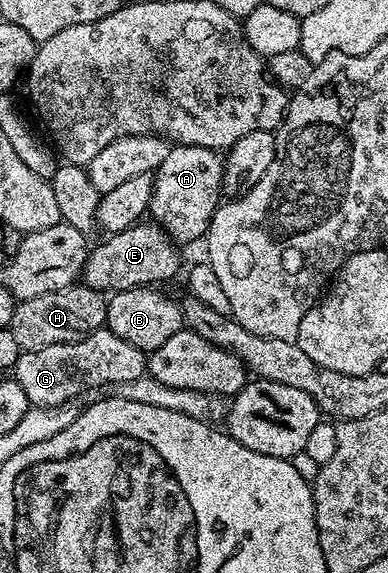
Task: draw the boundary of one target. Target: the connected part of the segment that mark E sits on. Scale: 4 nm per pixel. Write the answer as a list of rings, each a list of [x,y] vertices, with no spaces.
[[[138,223],[127,231],[110,233],[102,245],[88,250],[83,270],[83,283],[87,288],[102,295],[112,295],[128,289],[157,287],[160,281],[169,281],[180,271],[178,246],[156,224],[145,224]]]

